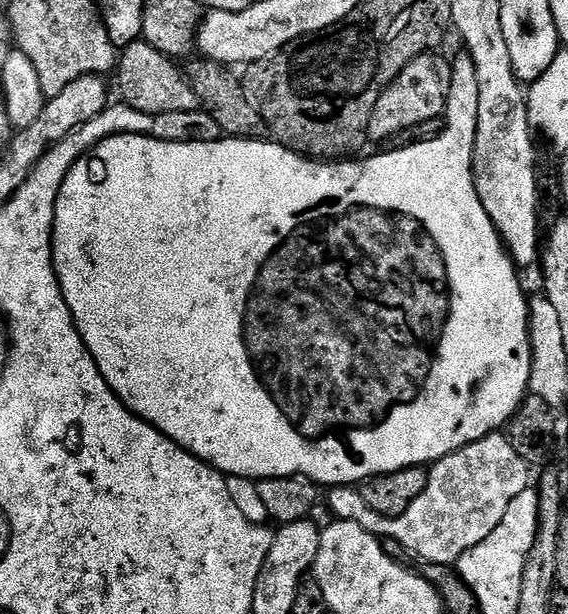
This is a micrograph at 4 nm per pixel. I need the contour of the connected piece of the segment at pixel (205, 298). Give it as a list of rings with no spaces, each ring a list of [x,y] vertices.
[[[460,54],[460,56],[459,56],[459,57],[457,57],[457,58],[456,58],[456,57],[454,57],[454,60],[453,60],[453,63],[452,63],[452,66],[451,66],[451,89],[450,89],[450,90],[449,90],[449,98],[448,98],[448,99],[447,99],[447,111],[446,111],[446,113],[445,113],[445,121],[446,121],[446,120],[447,120],[447,125],[445,125],[445,126],[444,126],[444,128],[443,128],[443,133],[441,133],[441,134],[440,134],[440,136],[435,136],[435,137],[433,137],[433,138],[432,138],[432,140],[423,140],[423,141],[421,141],[421,142],[420,142],[420,144],[411,144],[411,145],[409,145],[409,146],[408,146],[408,148],[399,148],[399,149],[397,149],[397,150],[396,150],[396,152],[383,152],[383,153],[381,153],[381,154],[380,154],[380,156],[371,156],[371,157],[369,157],[369,158],[368,158],[368,160],[359,160],[359,159],[360,159],[360,158],[351,158],[351,159],[348,159],[348,160],[347,160],[347,161],[346,161],[346,162],[320,162],[320,161],[318,161],[318,160],[313,160],[313,159],[310,159],[310,158],[308,158],[308,157],[305,157],[305,156],[300,156],[300,155],[299,155],[299,153],[297,153],[297,152],[290,152],[290,150],[289,150],[289,149],[287,149],[287,148],[285,148],[285,147],[283,147],[283,145],[282,145],[282,144],[280,144],[280,143],[278,143],[278,142],[268,142],[268,141],[267,141],[267,140],[266,140],[266,139],[261,139],[261,140],[255,140],[255,139],[234,139],[234,138],[224,138],[224,139],[221,139],[221,140],[214,140],[214,141],[213,141],[213,142],[189,142],[189,143],[188,143],[188,144],[182,144],[182,143],[181,143],[181,142],[165,142],[165,141],[164,141],[164,140],[157,140],[157,139],[155,139],[155,137],[154,137],[154,136],[152,136],[152,135],[150,135],[150,134],[148,134],[148,135],[145,135],[145,136],[111,136],[111,137],[109,137],[109,139],[108,139],[108,140],[102,140],[102,142],[101,142],[101,143],[99,143],[99,145],[98,145],[98,146],[97,146],[97,147],[95,147],[95,148],[92,148],[92,149],[91,149],[91,151],[89,151],[89,152],[87,152],[87,153],[85,153],[85,155],[84,155],[84,156],[83,156],[83,157],[81,157],[81,159],[79,159],[79,160],[78,160],[78,161],[77,161],[77,162],[76,162],[76,163],[75,163],[75,165],[73,165],[73,167],[72,167],[72,168],[71,168],[71,169],[70,169],[70,170],[69,170],[69,174],[68,174],[68,175],[67,175],[67,177],[66,177],[66,178],[65,178],[65,182],[64,182],[64,183],[63,183],[63,185],[62,185],[62,186],[61,186],[61,190],[60,190],[60,191],[59,191],[59,193],[58,193],[58,194],[57,194],[57,206],[56,206],[56,207],[55,207],[55,225],[54,225],[54,226],[53,226],[53,230],[52,230],[52,231],[51,231],[51,253],[52,253],[52,254],[53,254],[53,258],[54,258],[54,259],[55,259],[55,273],[56,273],[56,274],[57,274],[57,278],[58,278],[58,279],[59,279],[59,285],[60,285],[60,286],[61,286],[61,290],[62,290],[62,291],[63,291],[63,297],[64,297],[64,298],[65,298],[65,302],[66,302],[66,303],[67,303],[67,305],[68,305],[68,306],[69,306],[69,310],[70,310],[70,311],[71,311],[71,313],[72,313],[72,314],[73,314],[73,318],[74,318],[74,319],[75,319],[75,325],[76,325],[76,326],[77,326],[77,330],[78,330],[78,331],[79,331],[79,333],[80,333],[80,334],[81,334],[81,338],[82,338],[82,339],[83,339],[83,341],[84,341],[84,342],[85,342],[85,346],[86,346],[86,347],[87,347],[87,349],[88,349],[88,350],[89,350],[89,354],[90,354],[90,355],[91,355],[91,357],[92,357],[92,358],[93,358],[93,362],[94,362],[94,363],[95,363],[95,366],[96,366],[96,368],[99,368],[99,369],[100,369],[100,370],[101,370],[101,374],[102,374],[102,375],[103,375],[103,377],[104,377],[104,378],[105,378],[105,382],[106,382],[106,383],[107,383],[107,385],[108,385],[108,386],[110,386],[110,388],[111,388],[111,389],[112,389],[112,390],[114,390],[114,391],[115,391],[115,396],[116,396],[116,398],[118,398],[118,400],[119,400],[119,401],[121,401],[121,402],[122,402],[122,403],[123,403],[123,404],[124,404],[124,406],[125,406],[125,407],[127,407],[127,408],[128,408],[128,409],[129,409],[129,411],[131,411],[131,412],[132,412],[132,414],[133,414],[133,415],[135,415],[135,416],[138,416],[138,417],[139,417],[139,419],[141,419],[141,420],[146,420],[146,421],[147,421],[147,423],[149,423],[149,424],[152,424],[152,426],[154,426],[154,427],[155,427],[155,429],[156,429],[156,430],[158,430],[158,432],[159,432],[159,433],[161,433],[161,435],[162,435],[162,436],[167,436],[167,437],[169,437],[169,439],[170,439],[170,440],[172,440],[172,441],[173,441],[173,442],[174,442],[174,443],[175,443],[175,444],[176,444],[176,445],[177,445],[177,446],[181,446],[181,447],[182,447],[182,448],[183,448],[183,449],[185,449],[185,451],[186,451],[186,452],[188,452],[188,453],[189,453],[189,454],[193,454],[193,455],[194,455],[194,456],[195,456],[195,457],[197,457],[197,459],[199,459],[199,460],[203,460],[203,461],[205,461],[205,462],[206,462],[206,464],[210,464],[210,465],[211,465],[211,467],[213,467],[213,468],[216,468],[216,470],[217,470],[217,471],[219,471],[219,472],[221,472],[221,473],[223,473],[223,475],[224,475],[224,476],[226,476],[226,477],[228,477],[228,476],[243,476],[243,477],[245,477],[245,478],[246,478],[246,479],[247,479],[247,480],[254,480],[254,481],[256,481],[256,482],[258,482],[258,481],[260,481],[260,480],[268,480],[268,479],[269,479],[269,478],[277,478],[277,477],[278,477],[278,476],[307,476],[307,477],[308,477],[308,478],[310,478],[310,480],[314,480],[314,481],[315,481],[315,483],[316,483],[316,484],[318,484],[318,485],[320,485],[320,486],[355,486],[355,485],[358,485],[358,484],[359,484],[359,483],[360,483],[360,482],[362,482],[362,481],[365,481],[365,480],[370,480],[370,479],[371,479],[371,477],[373,477],[373,476],[384,476],[384,475],[385,475],[385,474],[386,474],[386,473],[387,473],[387,472],[396,472],[396,471],[397,471],[397,470],[401,470],[401,469],[402,469],[402,468],[418,468],[418,467],[420,467],[420,466],[430,466],[430,465],[432,465],[432,464],[434,464],[434,463],[435,463],[435,461],[437,461],[437,460],[440,460],[440,459],[441,459],[441,458],[445,458],[445,457],[446,457],[446,456],[448,456],[448,455],[449,455],[449,454],[453,454],[453,453],[454,453],[454,452],[456,452],[456,451],[457,451],[457,450],[461,450],[461,449],[462,449],[462,448],[464,448],[464,447],[465,447],[465,446],[469,446],[469,445],[470,445],[470,444],[472,444],[472,443],[473,443],[473,442],[477,442],[477,441],[478,441],[478,440],[480,440],[480,439],[481,439],[481,438],[485,438],[485,437],[486,437],[486,436],[490,436],[490,435],[492,435],[492,434],[495,434],[495,433],[498,433],[498,432],[499,432],[499,431],[500,431],[500,429],[502,429],[502,428],[503,428],[503,427],[504,427],[504,425],[506,425],[506,424],[507,424],[507,423],[508,423],[508,421],[510,421],[510,419],[511,419],[511,417],[512,417],[512,416],[514,416],[514,415],[515,415],[515,412],[516,412],[516,411],[517,411],[517,410],[518,410],[518,409],[519,409],[519,407],[521,407],[521,406],[522,406],[522,405],[523,405],[523,401],[524,401],[524,399],[525,399],[525,397],[526,397],[526,396],[527,396],[527,395],[528,395],[528,392],[529,392],[529,385],[530,385],[530,383],[531,383],[531,333],[530,333],[530,331],[529,331],[529,300],[528,300],[528,297],[527,297],[527,296],[526,296],[526,295],[525,295],[525,296],[524,296],[524,297],[523,297],[523,288],[522,288],[522,286],[521,286],[521,285],[519,285],[519,276],[518,276],[518,274],[519,274],[519,275],[520,275],[520,273],[519,273],[519,272],[518,272],[518,271],[517,271],[517,265],[516,265],[516,263],[515,263],[515,261],[514,261],[514,260],[512,260],[512,259],[511,259],[511,257],[510,257],[510,255],[509,255],[509,253],[508,253],[508,251],[507,251],[507,249],[506,249],[506,248],[504,248],[504,246],[503,246],[503,242],[502,242],[502,240],[500,240],[500,238],[499,238],[499,232],[498,232],[498,230],[497,230],[497,229],[495,229],[495,227],[494,227],[494,226],[493,226],[493,222],[492,222],[492,221],[491,221],[491,219],[490,219],[490,218],[489,218],[489,214],[485,214],[485,206],[481,206],[481,198],[480,198],[480,197],[479,197],[479,195],[478,195],[478,194],[477,194],[477,190],[476,190],[476,189],[475,189],[475,169],[474,169],[474,168],[472,168],[472,167],[471,167],[471,160],[472,160],[472,158],[474,158],[474,156],[475,156],[475,135],[476,135],[476,134],[477,134],[477,114],[478,114],[478,113],[479,113],[479,83],[478,83],[478,82],[477,82],[477,70],[476,70],[476,69],[475,69],[475,67],[474,67],[474,66],[473,66],[473,62],[472,62],[472,61],[471,61],[471,57],[470,57],[470,56],[468,56],[468,55],[466,55],[466,54]]]

